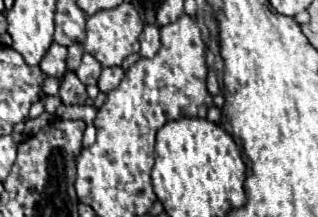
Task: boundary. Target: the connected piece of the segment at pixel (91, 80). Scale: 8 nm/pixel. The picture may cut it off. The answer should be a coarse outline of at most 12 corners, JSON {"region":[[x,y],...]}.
{"region":[[83,54],[83,62],[77,68],[77,78],[89,86],[97,84],[101,64]]}

